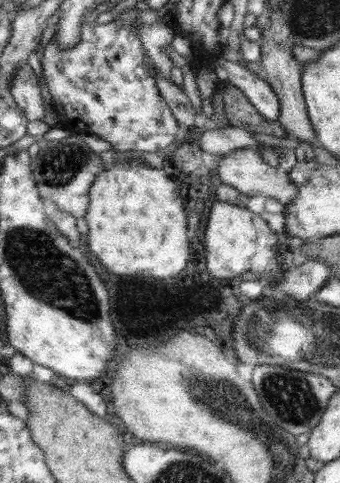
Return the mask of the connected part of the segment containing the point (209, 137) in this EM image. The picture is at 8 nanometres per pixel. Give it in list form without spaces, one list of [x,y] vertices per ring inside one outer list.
[[[231,125],[224,128],[204,130],[201,138],[197,141],[204,152],[218,156],[246,147],[260,148],[249,129]]]

